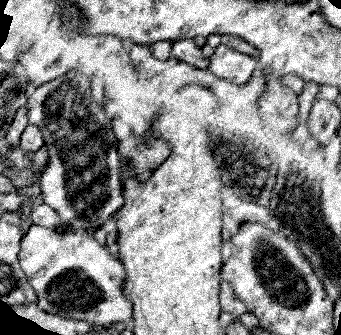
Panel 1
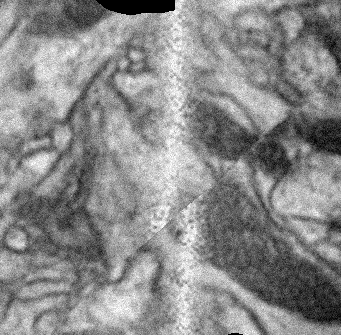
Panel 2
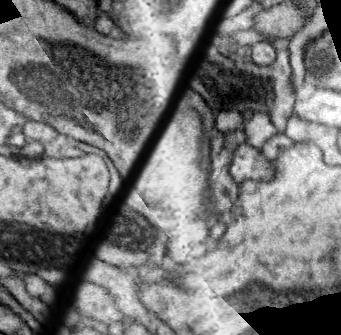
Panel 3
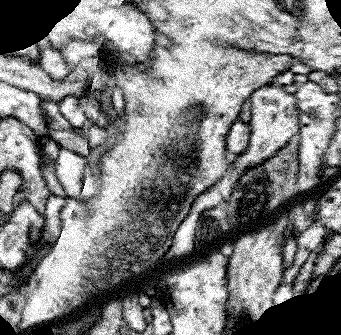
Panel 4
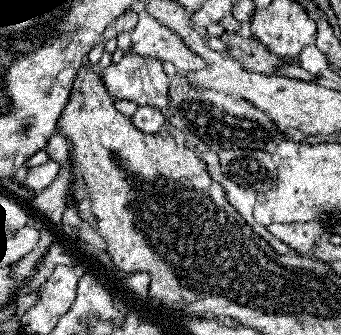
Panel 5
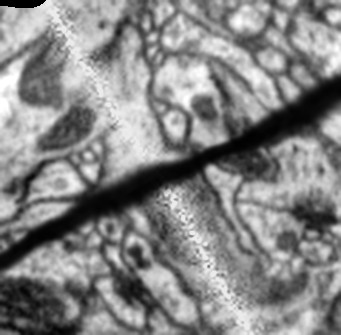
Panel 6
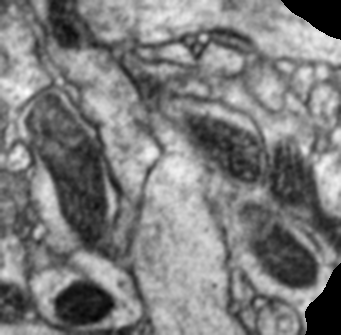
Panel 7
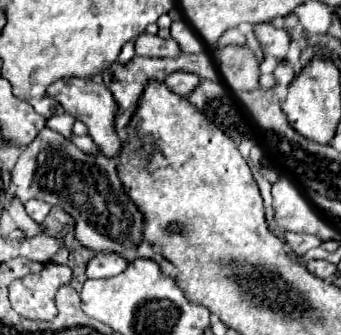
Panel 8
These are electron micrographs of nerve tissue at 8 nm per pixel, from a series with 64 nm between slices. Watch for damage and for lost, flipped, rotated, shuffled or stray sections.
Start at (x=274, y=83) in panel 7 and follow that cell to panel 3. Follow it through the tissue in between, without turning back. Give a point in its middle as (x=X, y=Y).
(x=89, y=299)

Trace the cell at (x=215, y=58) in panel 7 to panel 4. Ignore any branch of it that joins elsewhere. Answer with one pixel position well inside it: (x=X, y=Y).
(x=317, y=110)

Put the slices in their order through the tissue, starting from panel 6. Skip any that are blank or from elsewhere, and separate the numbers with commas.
6, 4, 5, 2, 3, 8, 1, 7

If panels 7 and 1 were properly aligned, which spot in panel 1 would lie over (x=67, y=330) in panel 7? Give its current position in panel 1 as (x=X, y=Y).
(x=51, y=316)

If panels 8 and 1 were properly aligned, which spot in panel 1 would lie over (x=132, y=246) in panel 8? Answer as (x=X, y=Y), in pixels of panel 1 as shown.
(x=91, y=219)

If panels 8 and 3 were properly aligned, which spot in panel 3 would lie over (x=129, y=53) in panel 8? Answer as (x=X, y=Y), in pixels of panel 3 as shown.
(x=218, y=219)

